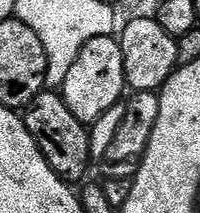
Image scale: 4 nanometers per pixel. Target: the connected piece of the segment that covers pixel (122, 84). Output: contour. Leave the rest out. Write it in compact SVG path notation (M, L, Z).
M98 35L78 51L62 81L60 94L64 105L81 123L93 125L103 113L119 106L122 91L127 90L126 74L122 68L122 45L117 38Z

